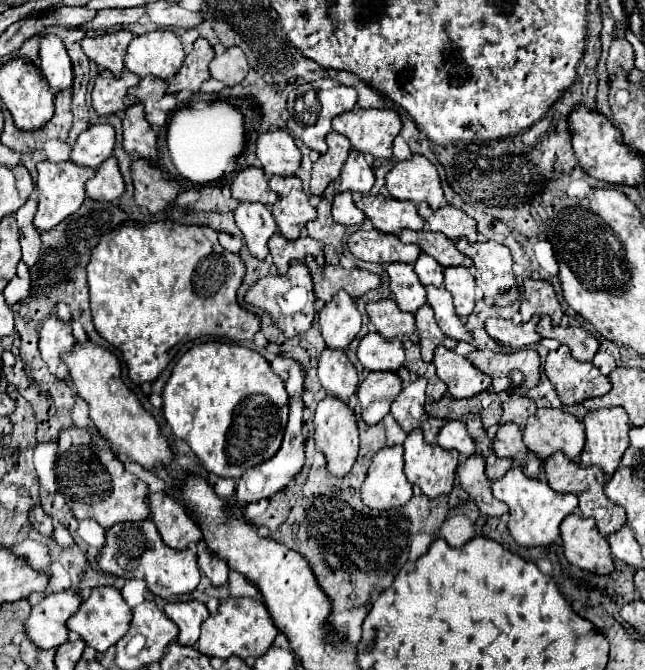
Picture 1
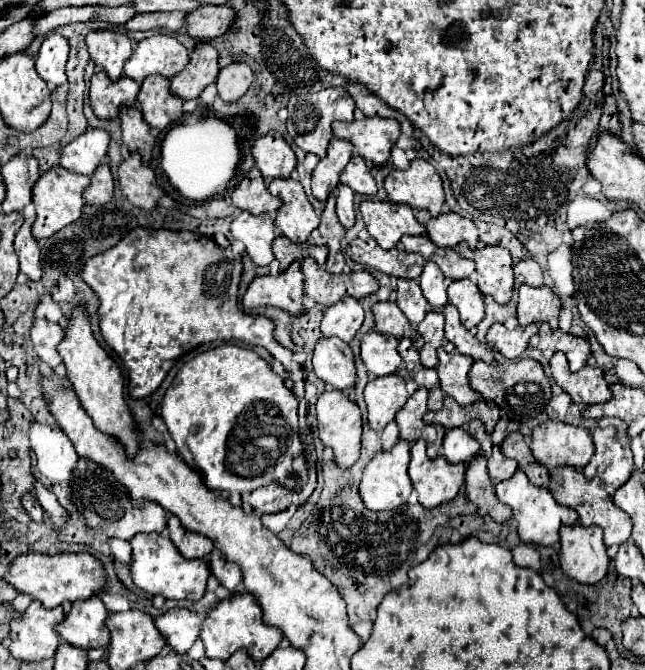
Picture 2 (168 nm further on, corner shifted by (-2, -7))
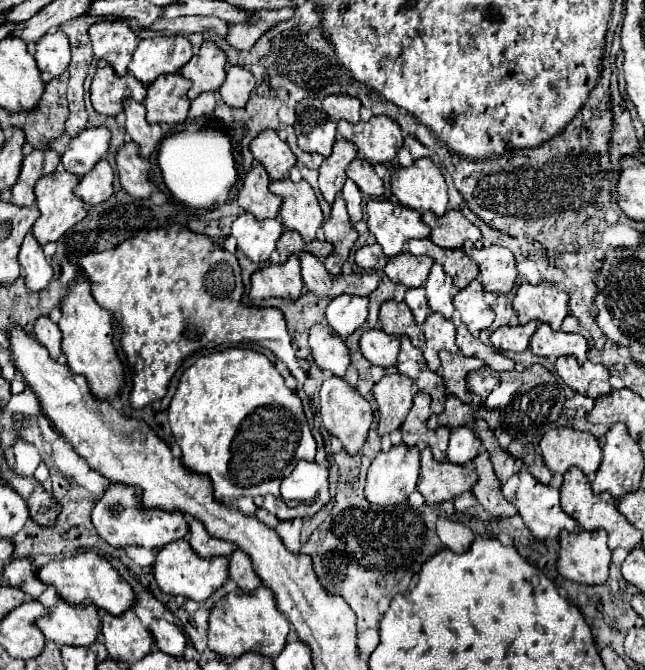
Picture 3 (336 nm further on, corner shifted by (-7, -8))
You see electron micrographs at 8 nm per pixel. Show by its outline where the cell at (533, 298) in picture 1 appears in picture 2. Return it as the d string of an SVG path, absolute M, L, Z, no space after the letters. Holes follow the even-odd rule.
M519 287L519 305L517 305L517 319L519 325L529 323L549 323L551 329L557 329L557 319L561 311L559 297L549 287Z

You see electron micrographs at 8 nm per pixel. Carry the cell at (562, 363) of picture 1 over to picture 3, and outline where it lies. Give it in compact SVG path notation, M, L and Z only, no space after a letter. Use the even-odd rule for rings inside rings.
M562 356L556 360L556 372L572 390L588 398L598 398L612 390L610 372L602 364L592 364L592 362L578 364L576 358Z

